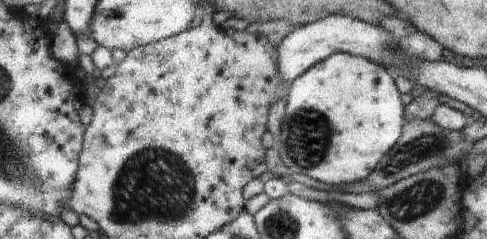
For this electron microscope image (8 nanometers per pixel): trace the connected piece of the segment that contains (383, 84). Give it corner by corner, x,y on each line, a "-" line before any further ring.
333,53
289,85
278,152
291,174
335,188
367,178
401,136
403,104
383,66
349,53

